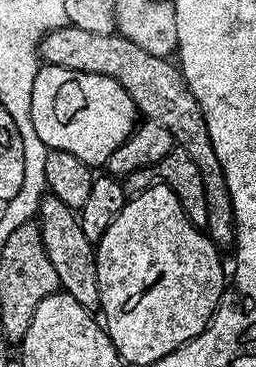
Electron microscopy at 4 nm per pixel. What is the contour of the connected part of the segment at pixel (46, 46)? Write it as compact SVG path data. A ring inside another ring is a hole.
M71 23L60 30L52 30L52 34L44 34L38 47L38 59L42 64L64 66L64 70L84 74L100 74L112 78L112 82L120 82L128 98L132 98L135 109L145 119L166 127L175 145L183 148L192 157L192 162L196 162L200 178L204 178L204 198L208 198L208 222L204 231L210 241L222 250L234 244L234 211L228 182L224 182L224 170L220 170L220 158L216 158L216 150L212 150L212 138L208 138L204 114L181 69L173 61L149 54L141 46L136 46L136 42L128 42L128 38L119 36L117 31L95 34L92 30L80 30Z

